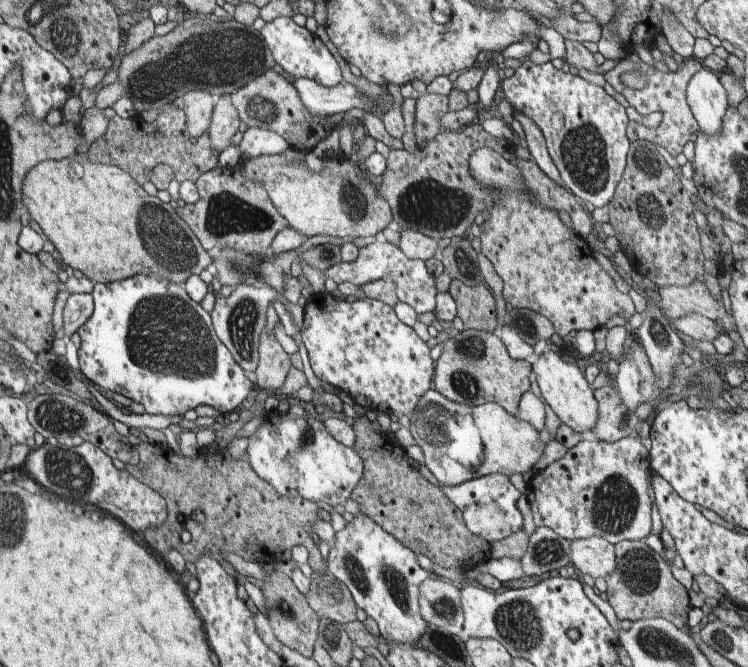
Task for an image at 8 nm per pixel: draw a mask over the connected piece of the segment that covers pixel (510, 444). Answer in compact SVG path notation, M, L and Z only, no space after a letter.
M434 389L429 390L421 398L420 404L418 405L418 410L424 410L424 412L416 414L420 418L414 420L412 434L414 434L416 442L420 444L420 448L426 454L428 470L436 476L436 480L442 485L459 485L492 473L502 473L508 476L514 473L526 474L530 470L534 471L534 464L544 454L546 443L540 439L540 431L537 427L532 426L525 420L519 419L516 415L511 415L505 407L500 406L497 402L466 406L447 399L445 395L440 394L440 392Z

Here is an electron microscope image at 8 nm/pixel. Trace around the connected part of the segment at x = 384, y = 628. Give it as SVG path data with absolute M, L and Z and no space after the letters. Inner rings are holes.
M362 512L355 514L351 522L346 522L342 530L335 532L335 540L329 550L326 560L328 573L345 584L357 607L362 608L368 617L376 620L382 640L390 644L408 643L417 646L429 625L421 613L420 591L420 586L429 576L418 563L417 554Z

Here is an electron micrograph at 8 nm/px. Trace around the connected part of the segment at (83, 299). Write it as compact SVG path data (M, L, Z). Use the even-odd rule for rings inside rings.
M72 293L63 310L63 329L65 342L92 316L93 296L88 293Z

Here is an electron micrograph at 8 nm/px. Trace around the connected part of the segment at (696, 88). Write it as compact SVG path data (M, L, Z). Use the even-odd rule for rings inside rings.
M701 68L688 81L686 94L700 130L707 135L717 135L722 128L723 114L730 105L718 74Z

